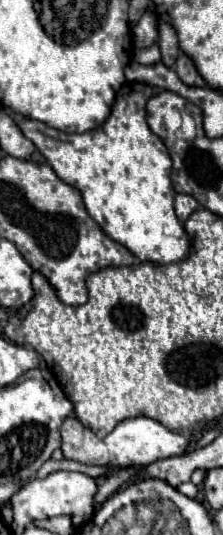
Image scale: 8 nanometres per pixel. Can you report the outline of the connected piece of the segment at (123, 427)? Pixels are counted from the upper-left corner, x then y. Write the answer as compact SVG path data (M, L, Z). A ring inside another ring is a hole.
M148 416L128 418L122 420L108 436L98 438L92 430L84 428L76 418L66 418L62 424L62 452L64 458L76 460L82 464L114 464L118 468L126 468L130 464L150 464L160 458L178 456L184 454L190 448L190 438L176 434L162 426L158 420L152 420Z

